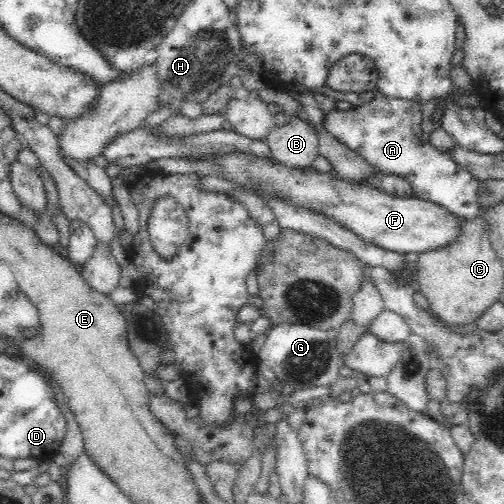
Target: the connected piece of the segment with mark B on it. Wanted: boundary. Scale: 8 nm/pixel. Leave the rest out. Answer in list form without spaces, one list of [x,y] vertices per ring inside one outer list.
[[[287,117],[284,126],[274,127],[264,138],[272,156],[286,166],[310,167],[319,155],[315,126],[300,117]]]

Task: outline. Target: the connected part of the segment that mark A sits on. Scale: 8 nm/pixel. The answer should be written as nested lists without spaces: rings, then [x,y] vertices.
[[[376,95],[370,102],[349,110],[330,110],[322,116],[322,127],[342,144],[357,152],[382,175],[399,174],[409,181],[412,196],[428,200],[444,207],[446,211],[472,219],[478,214],[478,186],[480,181],[466,168],[437,150],[431,143],[422,142],[422,112],[420,103],[414,100],[400,100]]]

